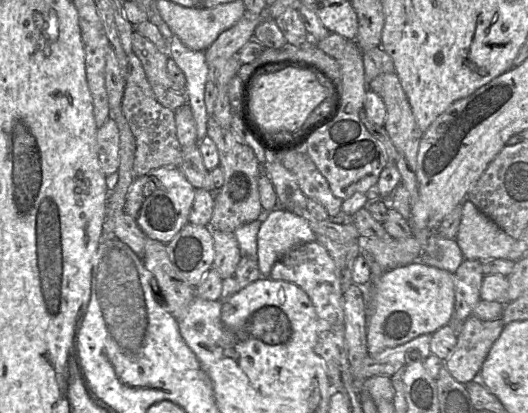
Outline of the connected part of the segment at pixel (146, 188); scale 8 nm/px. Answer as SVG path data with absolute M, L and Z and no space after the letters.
M160 167L136 177L131 184L125 203L128 213L147 238L168 244L188 223L195 196L195 188L185 178L179 167Z

